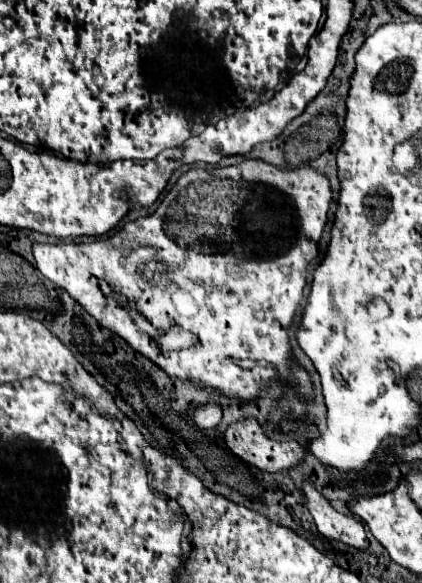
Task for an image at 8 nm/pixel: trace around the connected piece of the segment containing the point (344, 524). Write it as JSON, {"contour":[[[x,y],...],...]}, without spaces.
{"contour":[[[311,481],[303,483],[303,491],[305,491],[307,507],[309,507],[321,535],[337,539],[341,543],[347,543],[353,549],[363,551],[369,547],[369,539],[365,535],[363,523],[359,523],[357,519],[353,519],[349,515],[337,513],[329,505],[329,501],[315,489],[315,485]]]}

